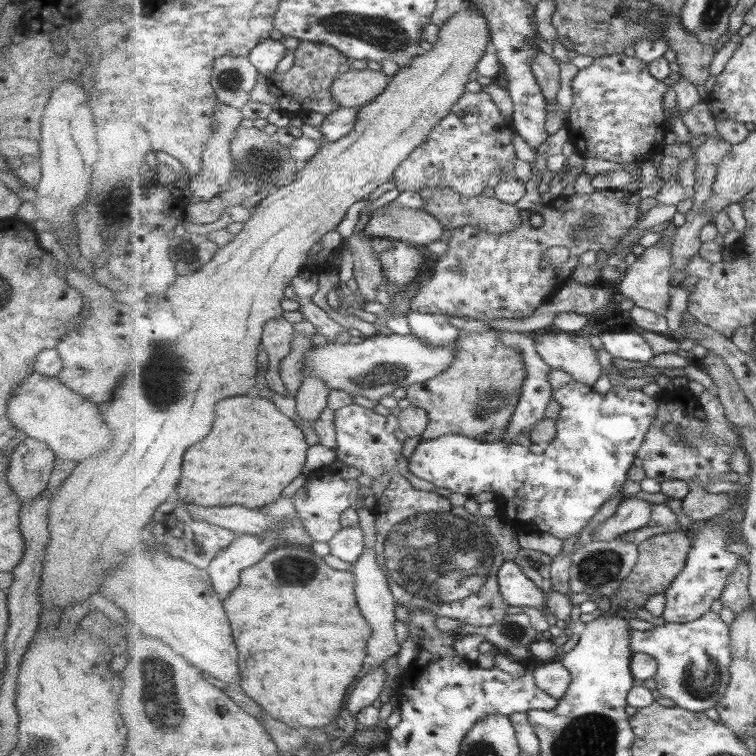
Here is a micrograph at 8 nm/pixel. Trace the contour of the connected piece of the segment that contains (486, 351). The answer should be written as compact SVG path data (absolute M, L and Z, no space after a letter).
M460 330L458 354L447 372L406 388L413 406L428 412L430 423L422 440L435 440L446 434L459 434L481 442L503 441L522 397L527 378L526 362L518 348L505 346L495 330Z

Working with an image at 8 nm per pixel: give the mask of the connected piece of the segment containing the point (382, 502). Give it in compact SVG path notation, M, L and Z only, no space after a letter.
M400 474L392 476L389 486L382 493L382 496L376 499L376 503L370 509L370 512L375 518L375 530L378 530L376 532L377 539L374 549L376 550L378 562L381 564L383 571L387 571L390 588L395 601L397 601L397 605L404 606L409 614L419 609L421 611L429 611L437 615L437 617L455 618L464 624L468 624L471 630L476 627L488 627L500 623L508 616L507 610L509 610L510 605L505 602L500 592L499 578L497 576L507 559L504 557L498 538L489 530L483 517L480 517L478 514L473 515L463 507L453 506L449 497L440 496L437 492L416 490L407 481L407 478L404 478Z

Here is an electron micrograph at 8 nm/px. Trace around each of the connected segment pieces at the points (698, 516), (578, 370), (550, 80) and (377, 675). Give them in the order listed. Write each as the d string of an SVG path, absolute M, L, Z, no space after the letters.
M691 481L689 494L682 500L684 514L693 521L719 517L733 503L728 493L711 494L701 481Z
M553 329L535 334L538 342L538 351L547 364L551 365L552 370L564 370L572 374L573 379L577 382L593 385L603 370L602 364L598 359L598 351L591 348L587 337L578 336L574 333L555 331Z
M540 49L536 50L532 58L531 70L543 90L547 104L557 104L557 92L561 88L561 68L559 61L552 54L545 54Z
M373 668L367 678L359 682L359 688L353 690L353 696L347 701L347 707L351 715L359 714L363 708L367 708L381 698L385 684L387 684L387 672L385 668Z

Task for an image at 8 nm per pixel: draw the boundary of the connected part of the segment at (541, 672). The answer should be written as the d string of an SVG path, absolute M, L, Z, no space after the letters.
M560 661L551 663L534 670L538 687L556 698L558 701L566 696L572 683L571 671Z

